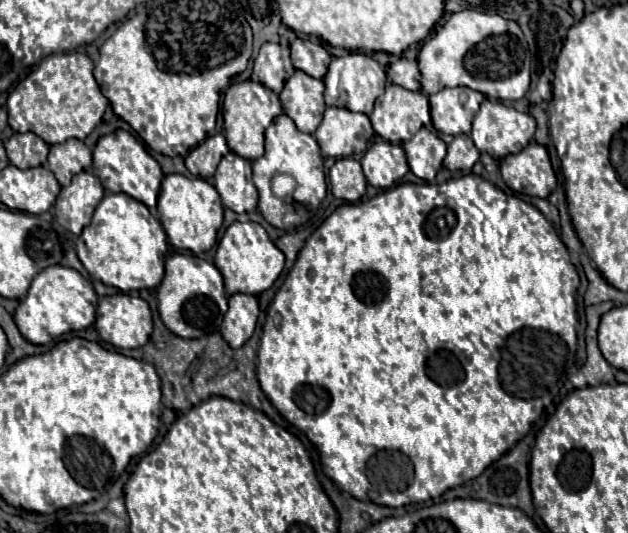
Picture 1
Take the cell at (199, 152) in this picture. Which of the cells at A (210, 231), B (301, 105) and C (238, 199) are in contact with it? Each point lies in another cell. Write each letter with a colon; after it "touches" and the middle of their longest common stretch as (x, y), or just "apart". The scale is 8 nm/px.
A: touches (203, 178)
B: apart
C: touches (218, 164)

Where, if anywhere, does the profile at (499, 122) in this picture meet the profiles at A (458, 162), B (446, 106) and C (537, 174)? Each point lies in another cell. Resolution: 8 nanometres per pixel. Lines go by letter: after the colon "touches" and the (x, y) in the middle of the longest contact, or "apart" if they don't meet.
A: touches (474, 143)
B: touches (475, 114)
C: touches (516, 152)

